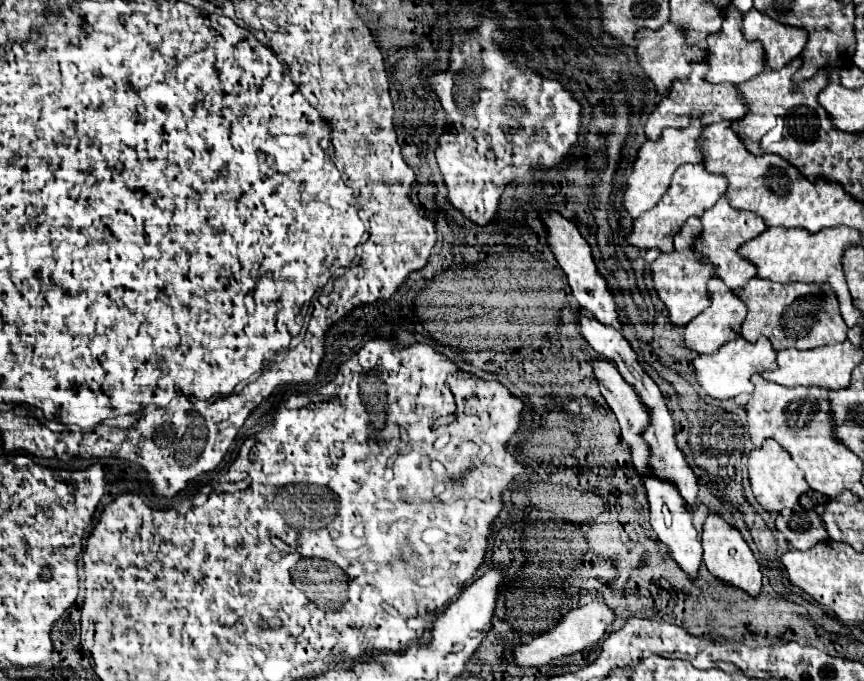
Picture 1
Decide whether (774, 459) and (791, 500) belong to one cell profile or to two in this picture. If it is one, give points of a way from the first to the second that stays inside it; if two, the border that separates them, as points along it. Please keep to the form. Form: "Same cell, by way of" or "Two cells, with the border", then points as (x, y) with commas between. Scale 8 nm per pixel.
Same cell, by way of (784, 480)

